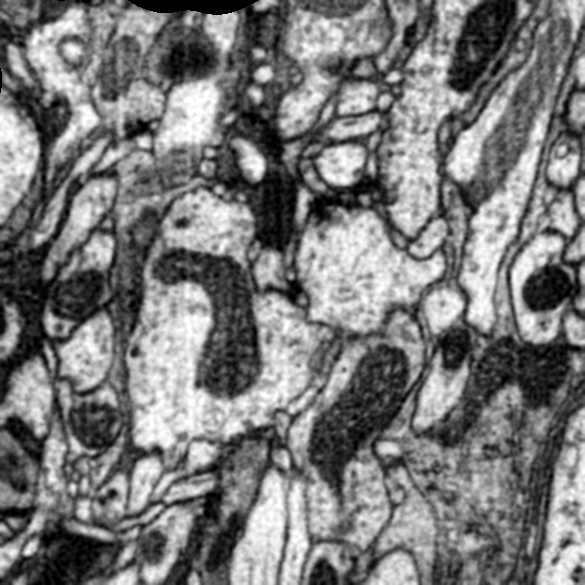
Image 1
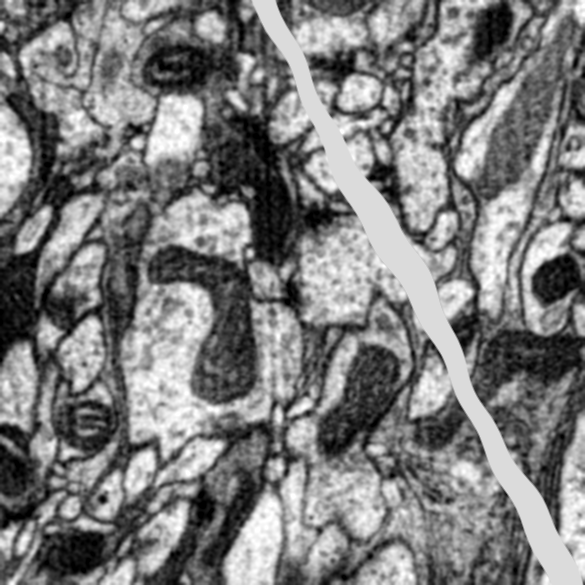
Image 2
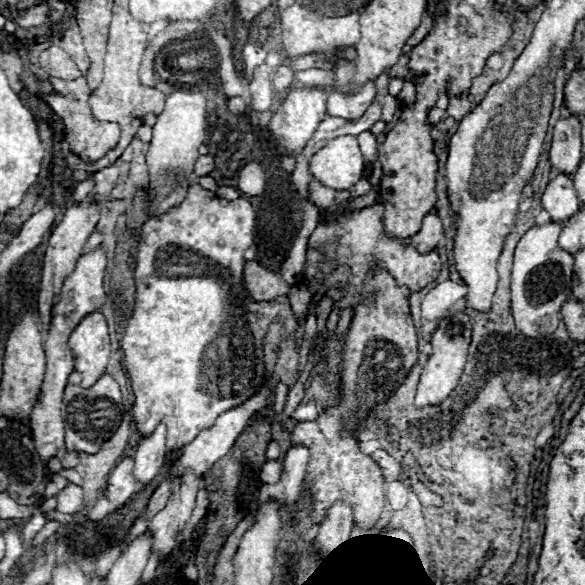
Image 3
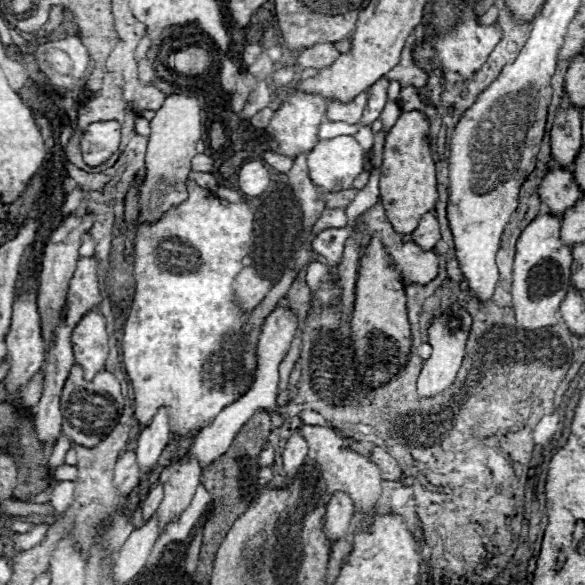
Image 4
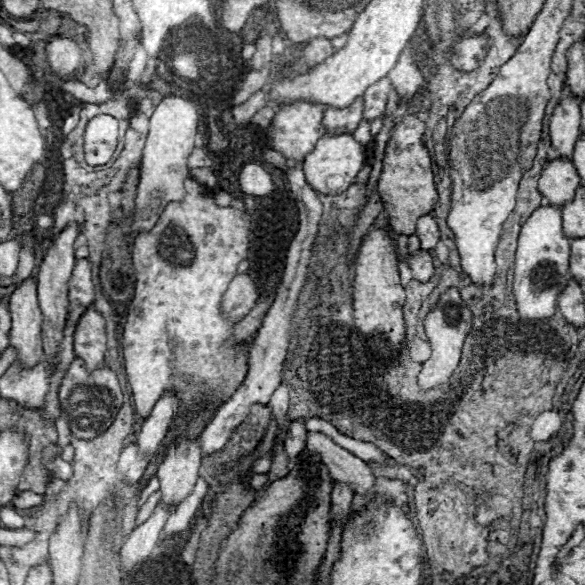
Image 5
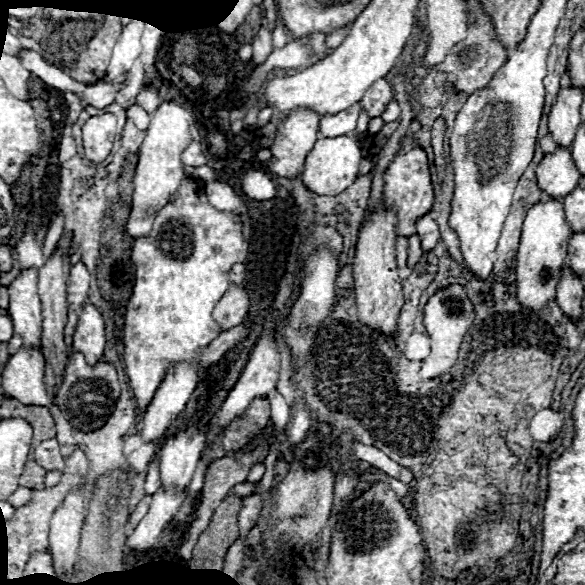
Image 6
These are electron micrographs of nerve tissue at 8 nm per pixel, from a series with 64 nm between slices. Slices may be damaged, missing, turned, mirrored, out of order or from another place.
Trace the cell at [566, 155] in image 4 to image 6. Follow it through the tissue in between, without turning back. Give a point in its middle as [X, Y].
[564, 119]

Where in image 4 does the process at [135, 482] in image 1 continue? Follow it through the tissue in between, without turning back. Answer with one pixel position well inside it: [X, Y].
[154, 439]

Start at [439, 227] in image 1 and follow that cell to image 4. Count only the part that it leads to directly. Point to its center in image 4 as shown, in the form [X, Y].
[428, 233]

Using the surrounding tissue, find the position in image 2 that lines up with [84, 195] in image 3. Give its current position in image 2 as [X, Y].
[77, 199]

